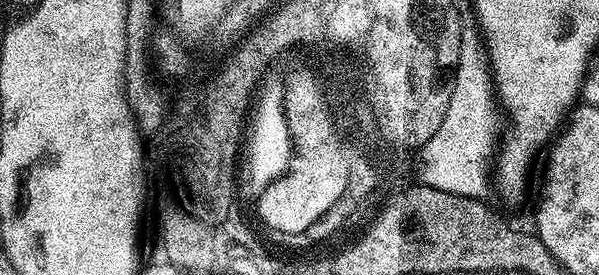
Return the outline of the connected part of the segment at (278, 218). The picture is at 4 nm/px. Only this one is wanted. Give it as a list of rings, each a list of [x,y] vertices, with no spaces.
[[[285,77],[283,96],[291,158],[287,170],[266,187],[260,199],[264,202],[264,218],[268,218],[272,226],[280,226],[280,230],[304,230],[304,226],[309,226],[312,218],[318,217],[328,207],[329,202],[336,199],[336,194],[340,194],[340,186],[344,186],[344,161],[342,155],[336,154],[336,141],[332,139],[334,133],[328,130],[328,122],[333,115],[324,107],[324,98],[320,95],[315,80]]]

